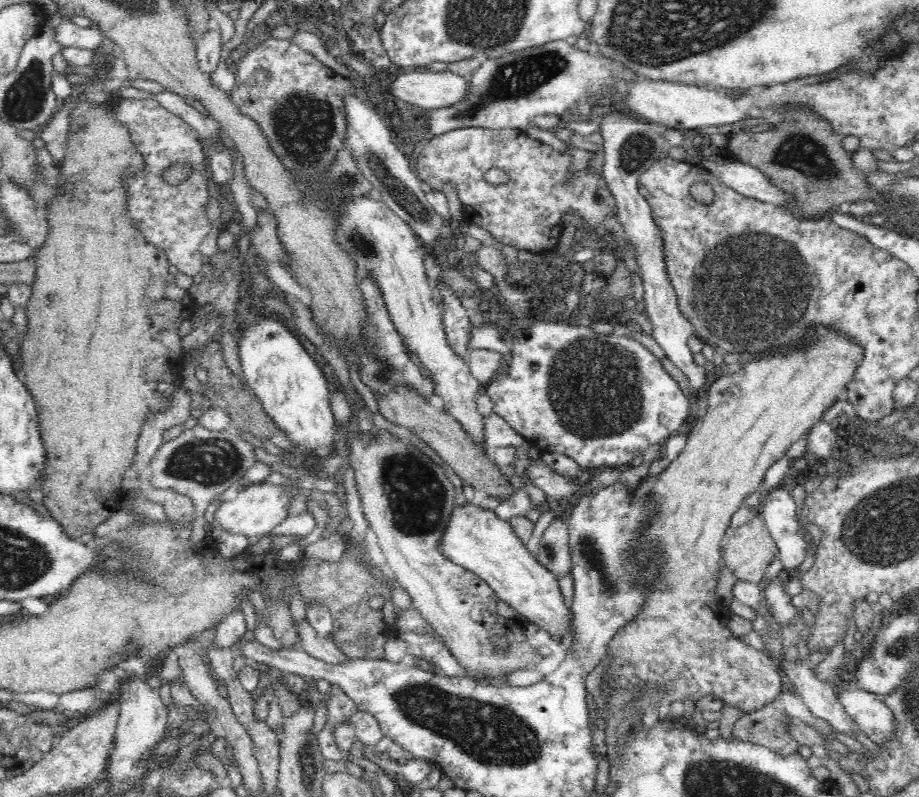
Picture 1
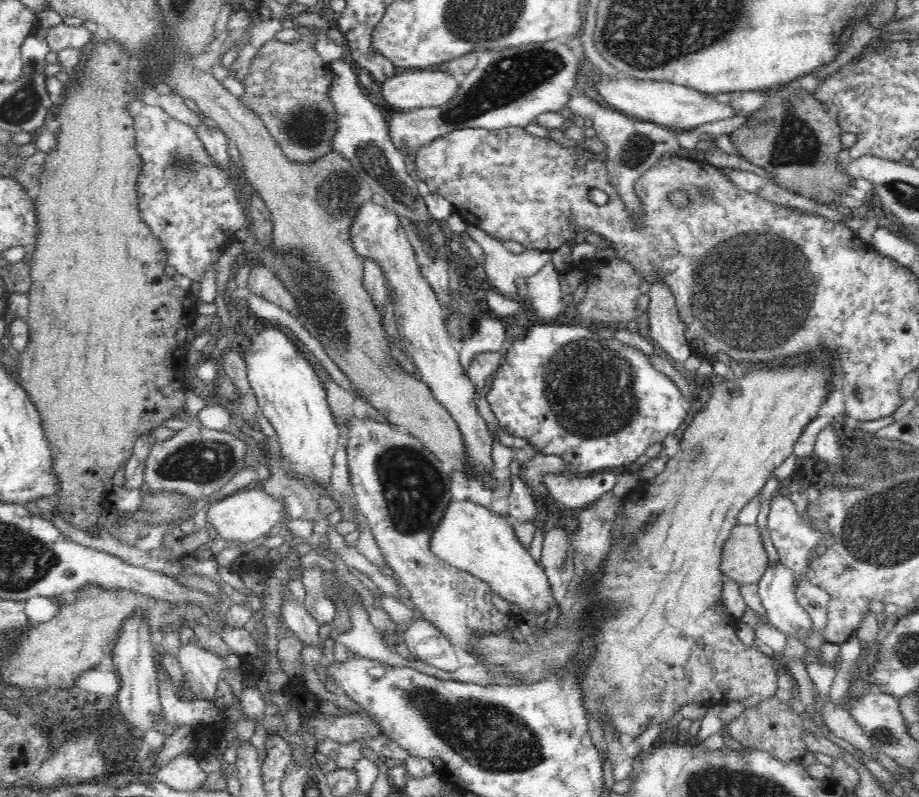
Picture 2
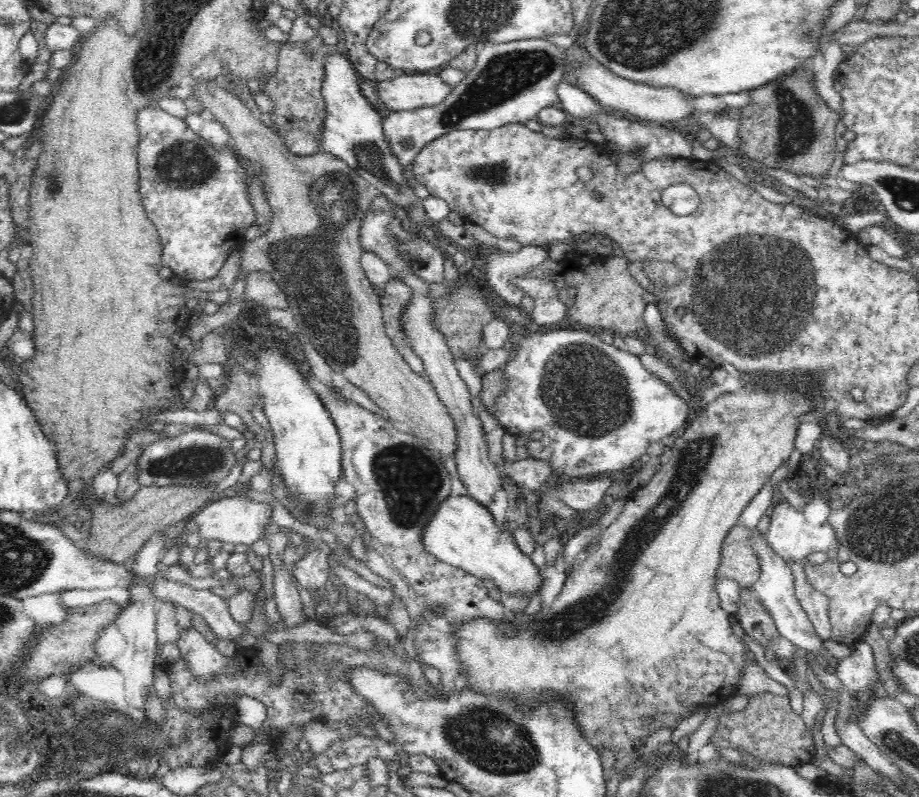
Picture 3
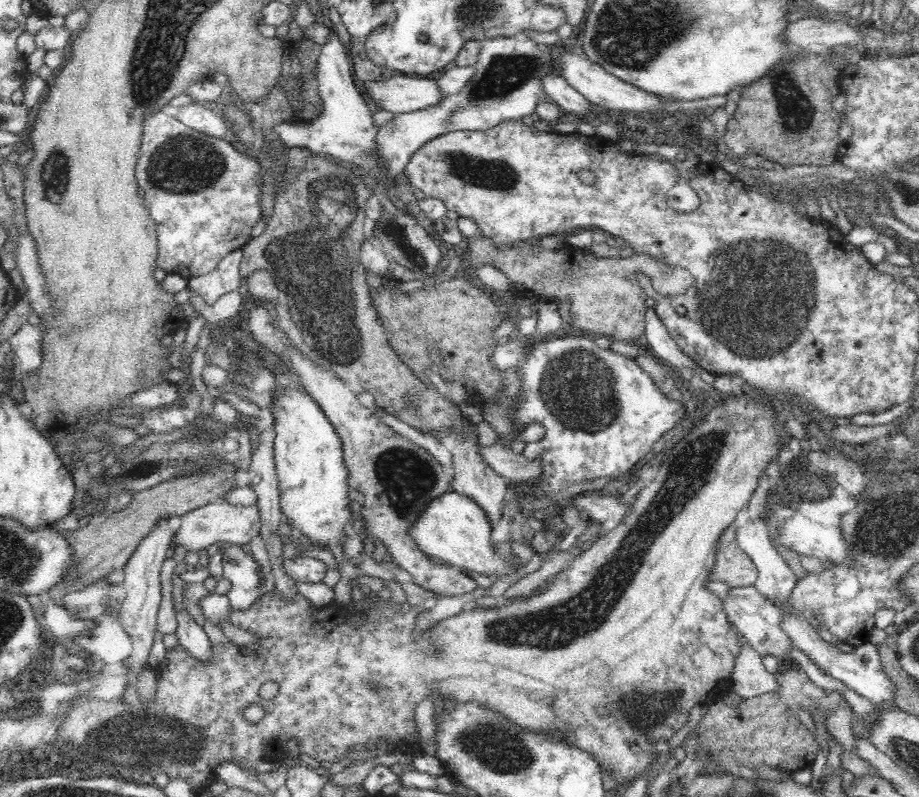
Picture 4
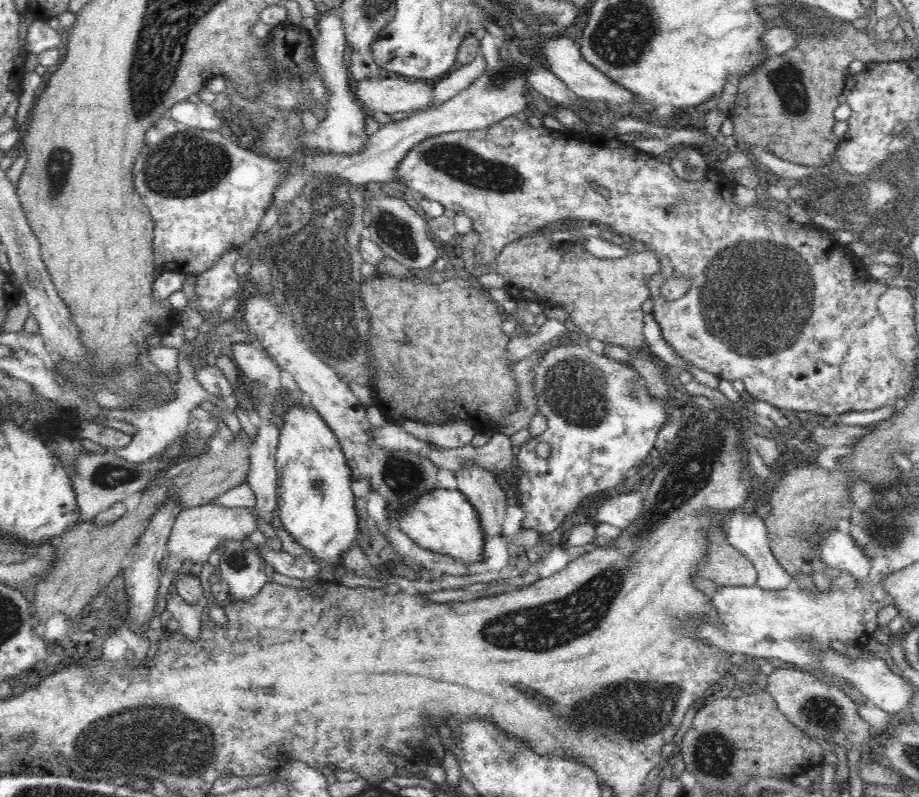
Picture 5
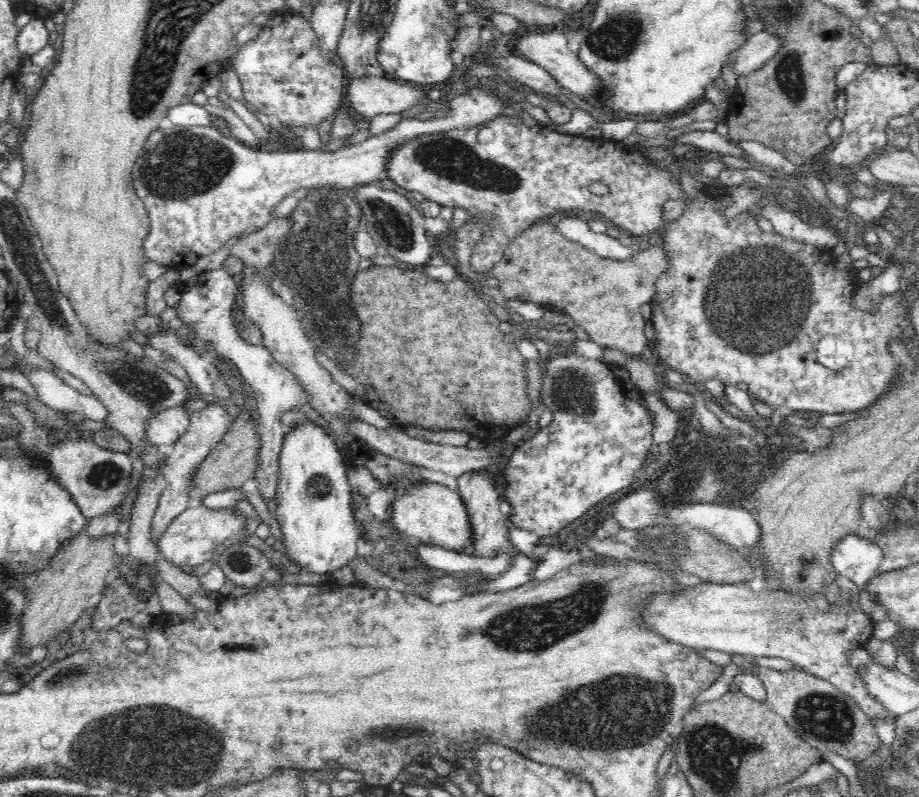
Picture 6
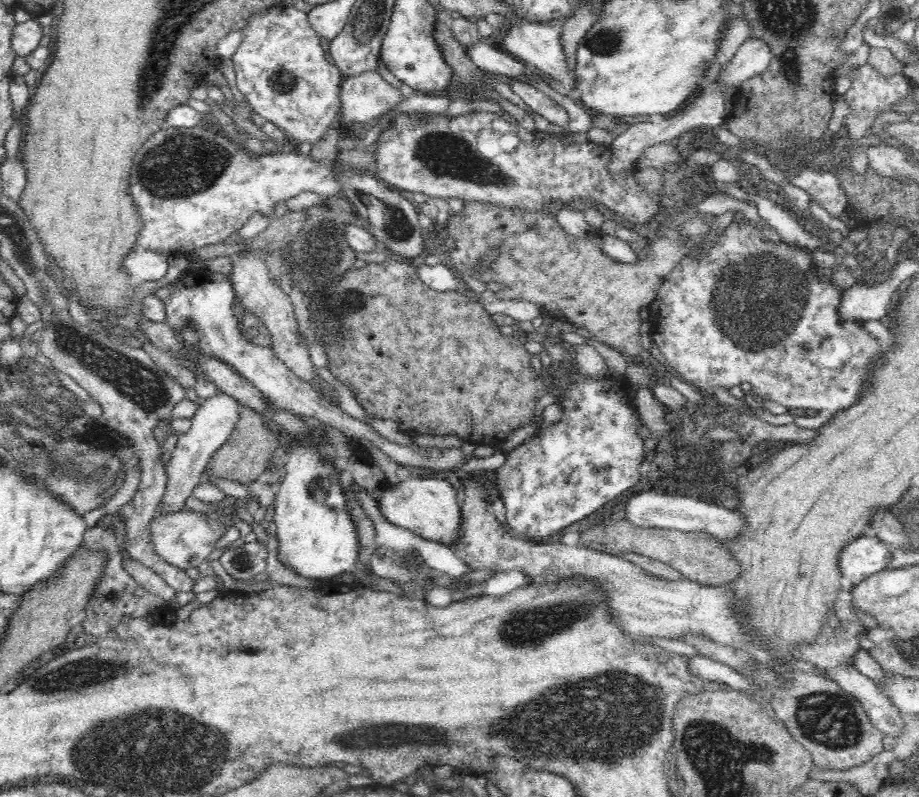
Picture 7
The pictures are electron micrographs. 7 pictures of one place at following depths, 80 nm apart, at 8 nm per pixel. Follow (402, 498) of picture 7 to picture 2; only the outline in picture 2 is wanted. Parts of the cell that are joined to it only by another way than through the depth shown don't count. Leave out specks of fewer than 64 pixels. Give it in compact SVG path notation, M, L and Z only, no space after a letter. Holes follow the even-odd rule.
M451 499L430 541L434 555L487 582L496 595L520 605L522 610L533 610L540 615L547 607L551 610L558 606L560 610L561 601L552 598L552 589L544 567L534 561L529 551L522 547L514 529L503 515L494 514L469 499Z

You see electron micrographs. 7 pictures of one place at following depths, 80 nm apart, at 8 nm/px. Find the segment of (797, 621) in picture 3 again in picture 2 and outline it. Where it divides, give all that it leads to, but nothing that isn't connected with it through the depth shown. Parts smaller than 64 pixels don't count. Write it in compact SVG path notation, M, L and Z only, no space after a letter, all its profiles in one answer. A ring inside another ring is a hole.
M778 563L776 566L768 565L753 588L758 591L771 625L804 643L812 634L812 619L796 600L794 582L793 571Z

